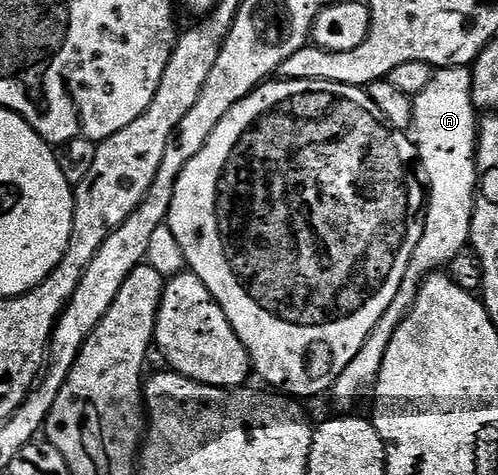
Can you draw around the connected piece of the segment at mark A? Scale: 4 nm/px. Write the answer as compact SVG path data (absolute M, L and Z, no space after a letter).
M442 66L434 69L431 84L423 88L413 99L413 124L412 129L417 130L415 141L417 143L417 156L420 169L423 171L424 181L427 183L427 205L425 207L425 227L423 236L411 256L411 264L407 264L407 272L403 276L403 284L399 284L399 292L395 292L395 300L387 304L387 312L371 328L371 336L363 340L363 348L355 355L355 360L339 372L339 380L335 380L331 391L331 399L338 406L338 411L345 412L349 405L368 391L374 385L381 371L383 356L387 356L387 344L391 344L391 336L399 328L399 324L407 316L407 312L415 304L417 293L421 290L421 284L430 274L445 268L445 265L460 252L470 245L469 233L471 232L471 220L473 219L473 204L477 200L477 187L479 175L477 172L477 131L479 129L479 111L473 105L473 76L470 67L467 66Z

